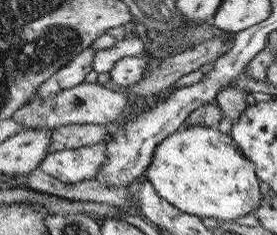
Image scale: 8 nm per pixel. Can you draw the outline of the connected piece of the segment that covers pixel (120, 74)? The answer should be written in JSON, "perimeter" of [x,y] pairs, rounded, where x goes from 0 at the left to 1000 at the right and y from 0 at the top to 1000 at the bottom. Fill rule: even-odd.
{"perimeter":[[[520,221],[487,238],[458,238],[430,251],[394,302],[394,370],[415,379],[451,379],[487,357],[520,323],[534,272],[556,238]]]}

